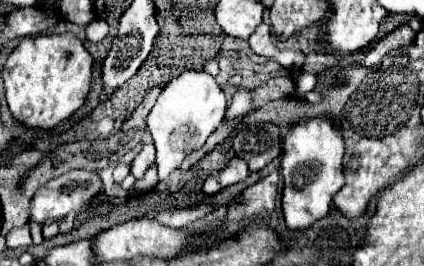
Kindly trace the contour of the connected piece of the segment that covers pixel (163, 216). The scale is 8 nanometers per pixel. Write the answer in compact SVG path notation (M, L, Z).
M203 203L199 207L193 209L171 209L171 211L159 211L155 215L155 221L159 221L161 225L169 225L169 227L187 227L191 223L195 223L197 219L201 219L205 213L211 211L211 205Z

